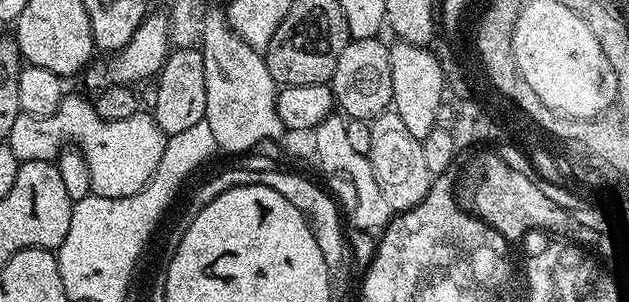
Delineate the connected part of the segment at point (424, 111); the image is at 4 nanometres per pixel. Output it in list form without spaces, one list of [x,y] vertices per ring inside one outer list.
[[[397,40],[389,46],[391,60],[391,84],[393,85],[392,109],[407,127],[407,132],[416,138],[426,138],[435,126],[435,116],[447,93],[446,78],[441,69],[441,59],[425,46]]]

